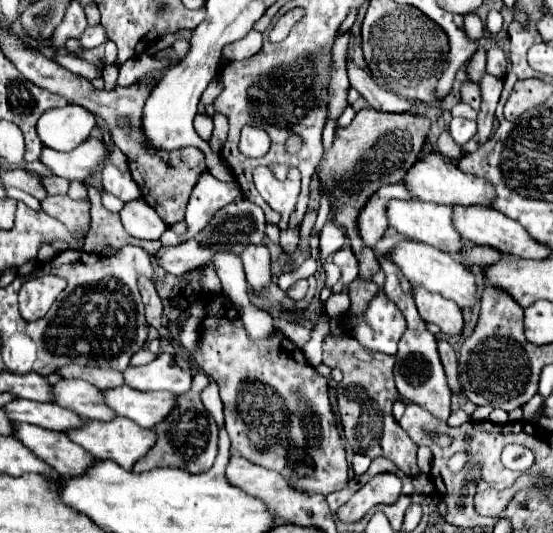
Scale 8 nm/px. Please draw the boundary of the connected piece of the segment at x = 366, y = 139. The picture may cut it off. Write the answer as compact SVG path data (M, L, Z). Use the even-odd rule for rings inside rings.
M360 109L348 127L336 131L334 145L320 163L320 179L328 189L330 203L338 207L336 223L346 227L352 251L358 259L358 279L372 281L372 275L380 269L380 263L376 253L366 249L366 245L360 241L356 233L356 217L366 199L380 185L400 183L404 179L406 171L418 161L420 149L424 149L430 125L432 123L428 117L416 113L384 113L376 109Z

